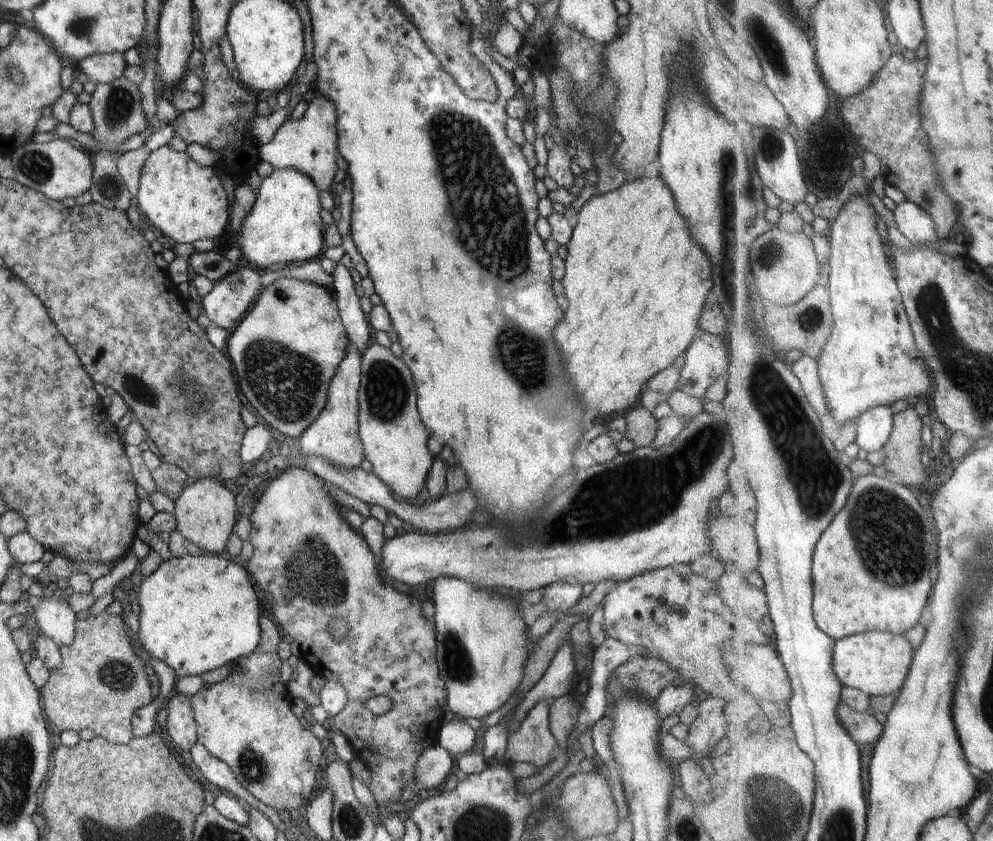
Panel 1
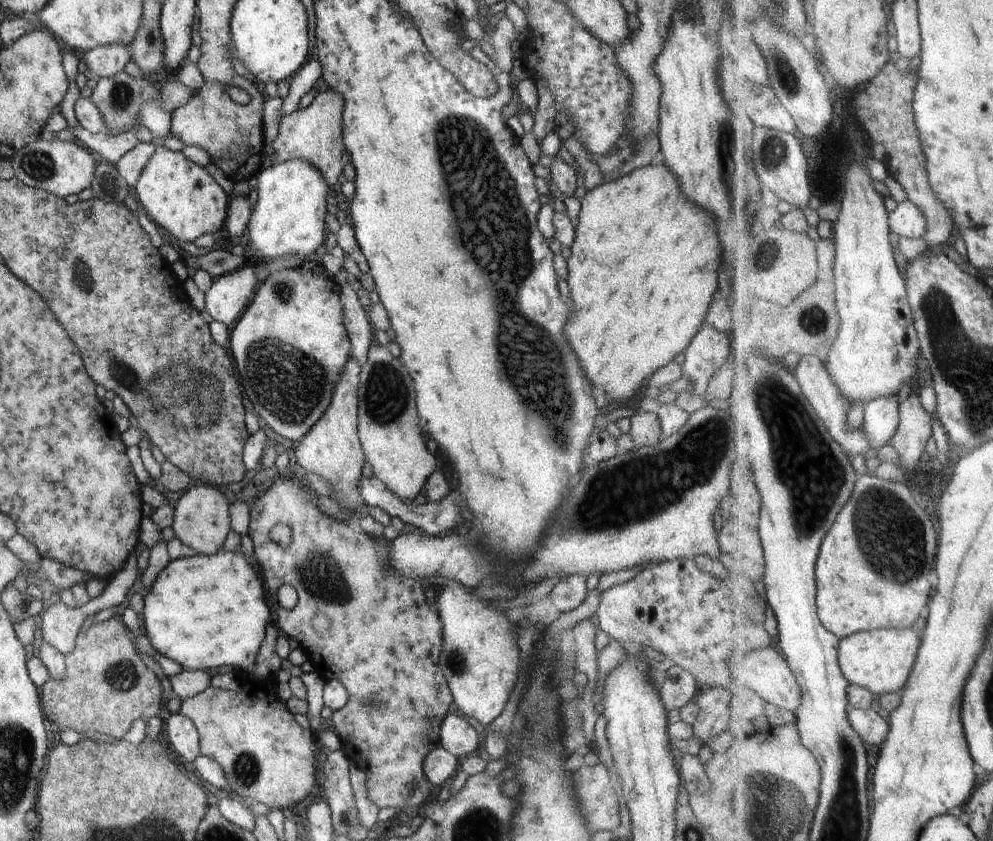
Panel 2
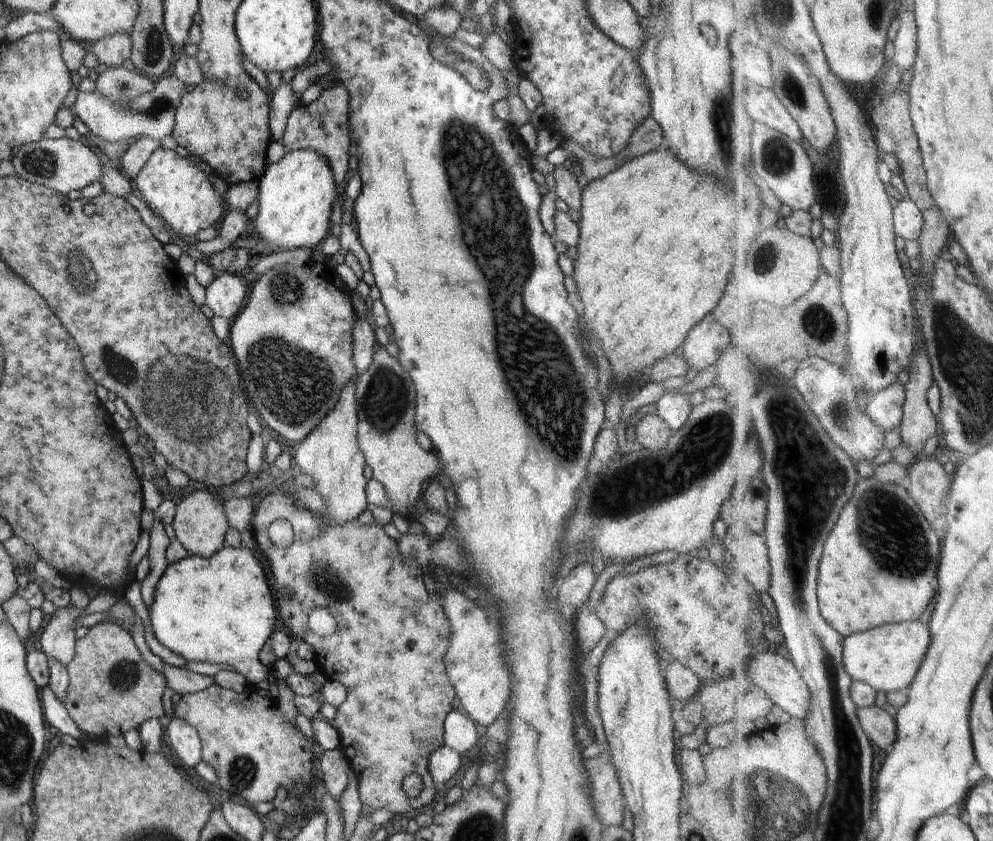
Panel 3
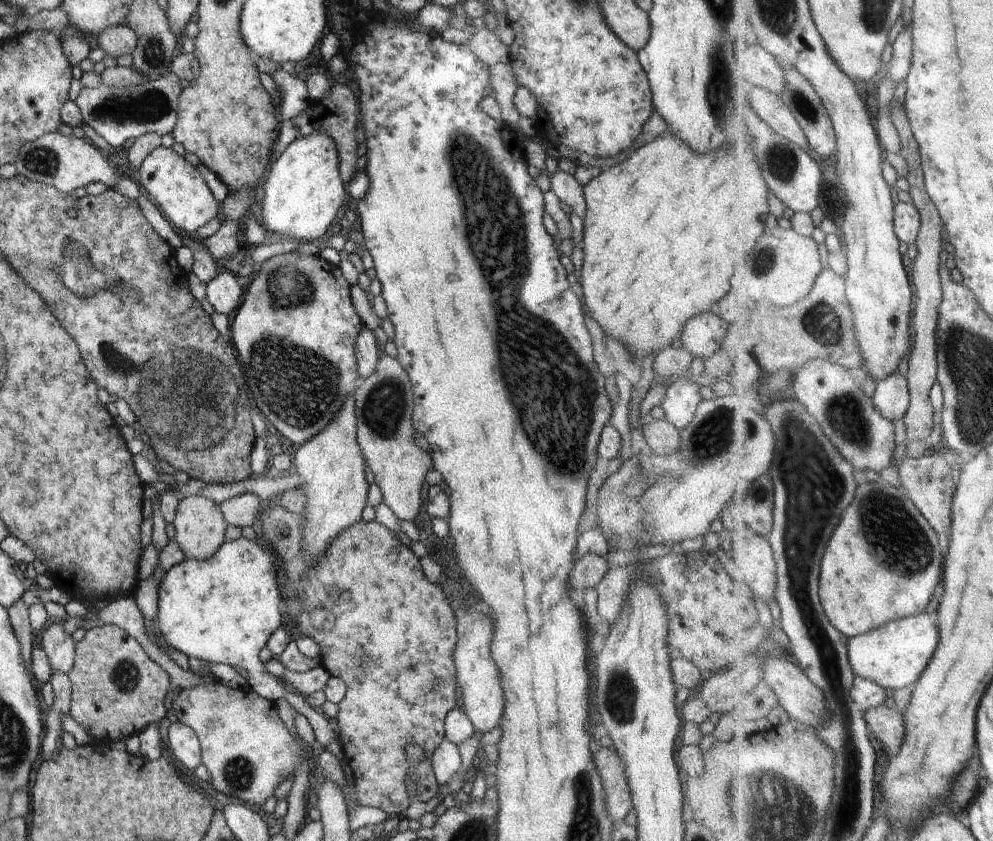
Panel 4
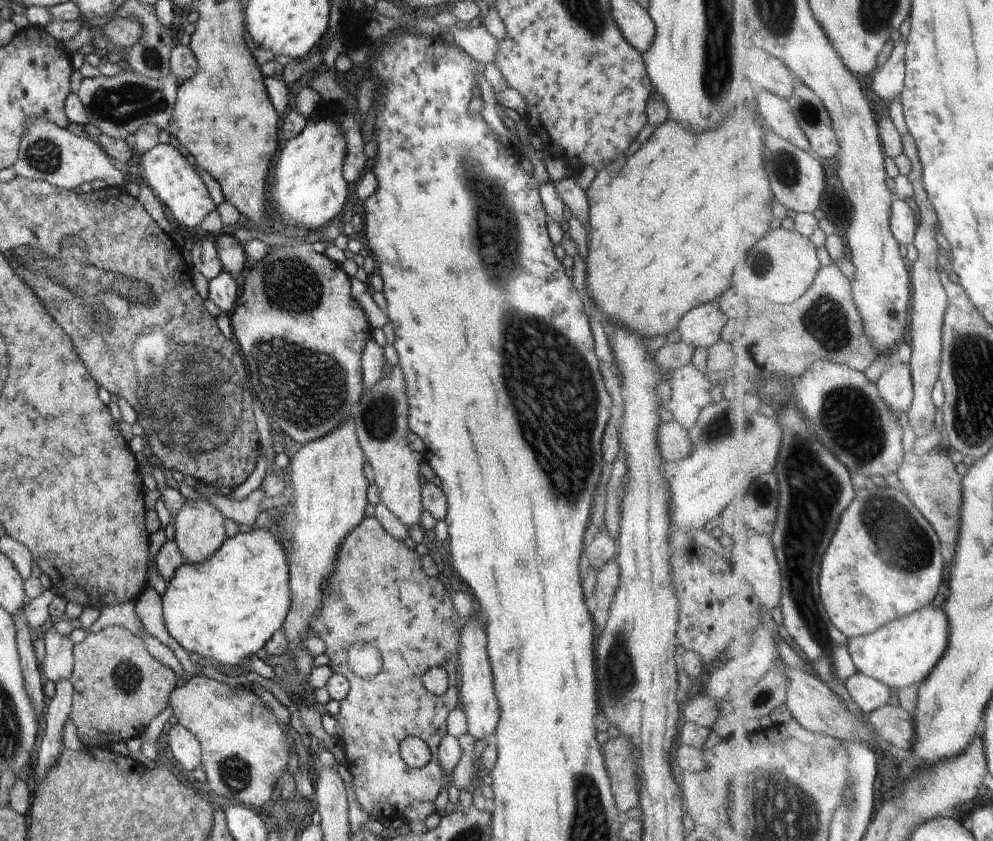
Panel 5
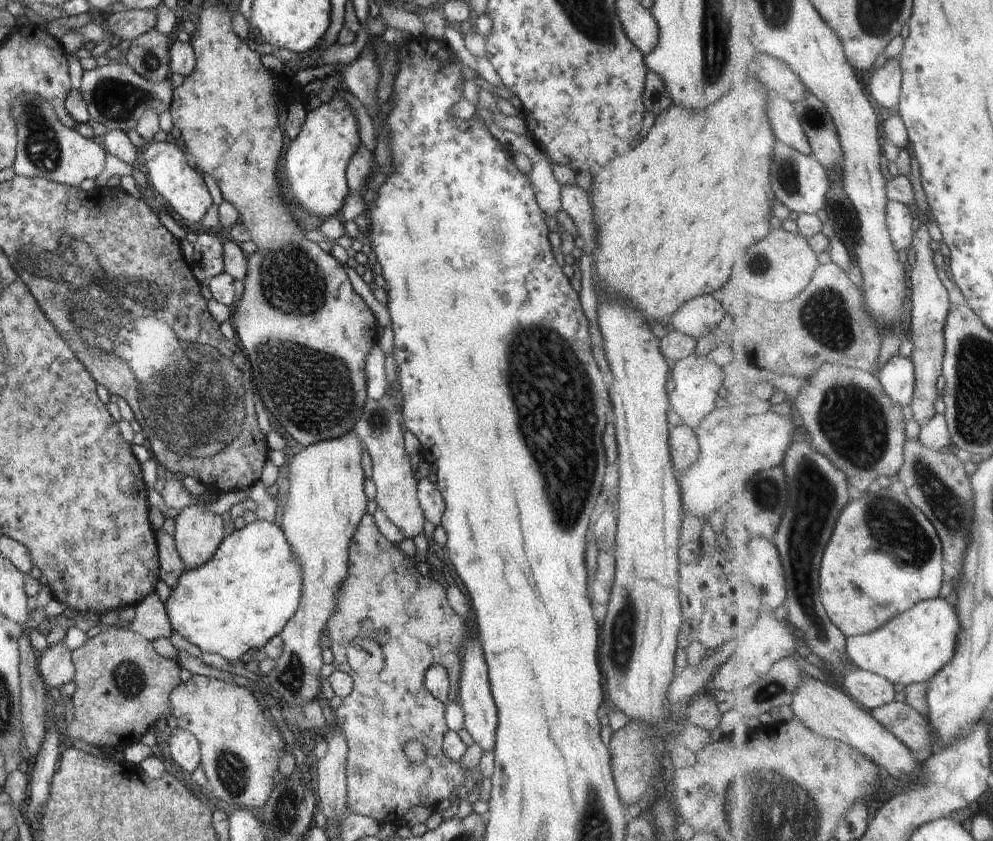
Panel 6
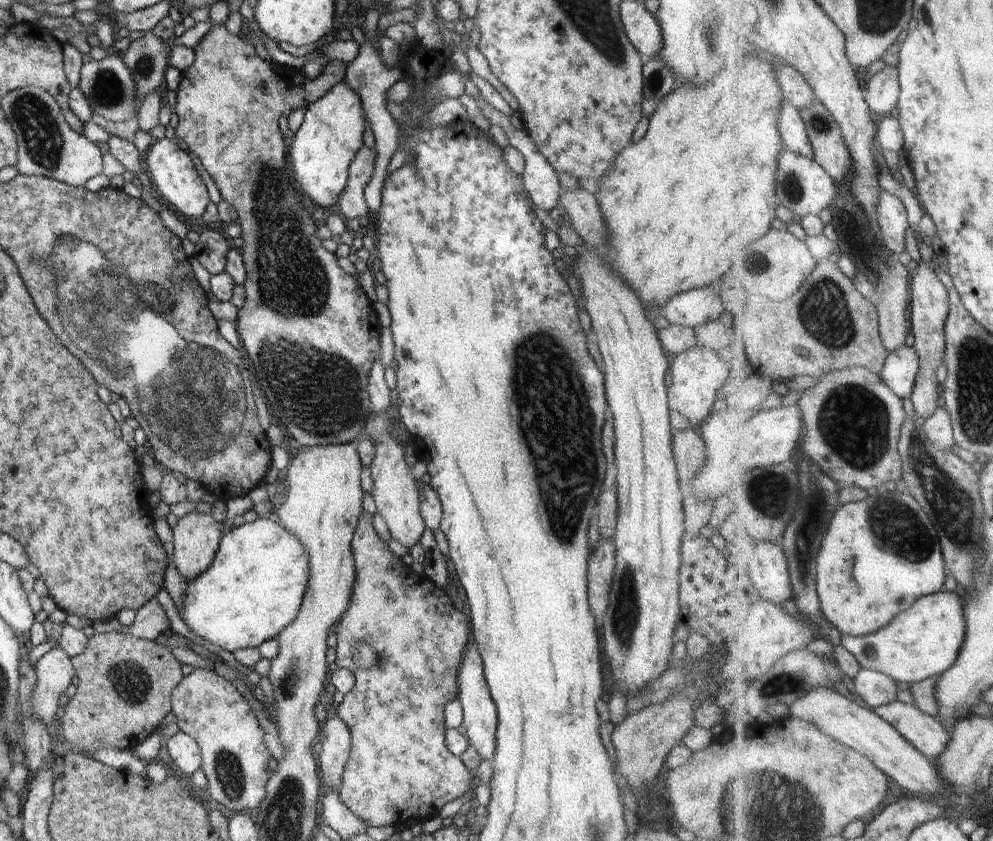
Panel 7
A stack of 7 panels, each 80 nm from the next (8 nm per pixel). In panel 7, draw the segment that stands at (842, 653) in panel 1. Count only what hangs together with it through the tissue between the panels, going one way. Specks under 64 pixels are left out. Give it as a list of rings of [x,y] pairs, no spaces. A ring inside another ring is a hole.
[[[942,591],[926,595],[914,607],[897,616],[887,627],[871,635],[844,636],[848,648],[864,669],[872,669],[898,680],[914,683],[941,677],[960,658],[967,639],[966,608],[956,592]]]

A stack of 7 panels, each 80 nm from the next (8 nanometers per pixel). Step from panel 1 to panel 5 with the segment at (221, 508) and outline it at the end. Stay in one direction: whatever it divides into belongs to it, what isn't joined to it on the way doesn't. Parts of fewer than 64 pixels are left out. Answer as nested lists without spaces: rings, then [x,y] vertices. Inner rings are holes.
[[[190,499],[173,518],[175,543],[188,563],[210,558],[227,539],[225,516],[206,499]]]

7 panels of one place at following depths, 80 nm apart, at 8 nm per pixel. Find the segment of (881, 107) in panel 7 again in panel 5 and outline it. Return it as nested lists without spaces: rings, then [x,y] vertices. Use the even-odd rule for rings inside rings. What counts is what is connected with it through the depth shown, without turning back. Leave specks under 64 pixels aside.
[[[902,38],[894,44],[891,57],[874,74],[873,90],[886,102],[890,103],[906,86],[908,38]]]

